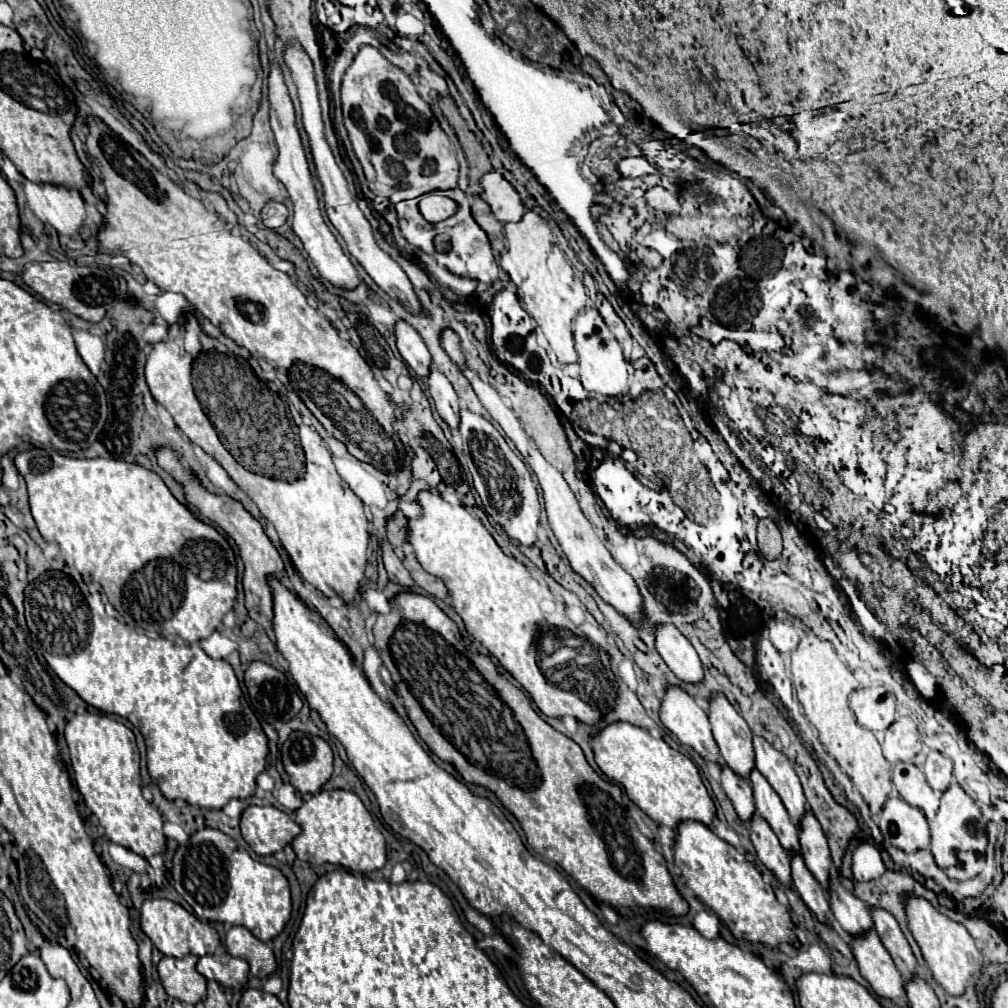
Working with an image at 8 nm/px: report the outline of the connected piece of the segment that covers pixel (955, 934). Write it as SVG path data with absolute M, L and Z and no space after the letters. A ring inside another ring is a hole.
M907 893L905 895L905 915L907 915L907 925L911 935L915 937L925 963L929 965L935 981L949 993L949 995L961 995L965 991L967 981L975 975L979 969L979 951L973 943L973 937L967 933L967 929L949 919L947 915L939 913L927 899Z

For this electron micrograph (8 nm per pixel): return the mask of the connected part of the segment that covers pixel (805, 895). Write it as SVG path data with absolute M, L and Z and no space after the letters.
M799 851L789 853L791 859L791 879L793 879L793 887L797 889L797 893L801 895L801 899L805 901L805 905L825 923L829 923L829 901L827 901L827 893L823 891L823 887L819 885L819 881L811 875L811 871L807 871L807 865L803 863L803 857L799 855Z

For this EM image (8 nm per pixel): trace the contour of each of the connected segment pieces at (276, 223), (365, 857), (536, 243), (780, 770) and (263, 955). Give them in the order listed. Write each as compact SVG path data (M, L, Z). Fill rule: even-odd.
M269 201L269 203L261 209L261 219L263 219L263 225L265 225L265 227L277 229L277 227L281 227L281 225L287 221L287 207L285 207L283 203Z
M319 791L311 799L307 799L297 811L295 821L301 825L301 835L293 839L293 849L297 859L323 865L343 865L349 871L371 873L381 869L387 863L385 837L375 829L373 817L363 805L363 801L351 791Z
M527 211L521 221L505 223L505 251L499 257L499 265L509 273L517 285L517 295L523 301L527 313L543 329L551 349L563 363L573 363L577 353L573 349L571 321L587 303L587 287L583 279L575 277L575 271L567 255L559 249L547 221L535 211Z
M753 735L753 749L755 749L755 767L763 773L763 777L777 791L793 823L799 823L807 801L803 795L799 777L795 769L791 767L789 759L781 751L777 751L767 739L759 735Z
M231 927L225 937L225 947L229 955L245 959L251 967L251 973L259 979L269 977L277 969L273 949L263 941L255 939L245 927Z

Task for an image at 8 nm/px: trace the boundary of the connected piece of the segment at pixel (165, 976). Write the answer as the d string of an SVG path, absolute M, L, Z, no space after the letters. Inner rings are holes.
M187 955L183 959L161 959L159 977L167 995L189 1005L195 1005L207 997L207 979L195 969L197 961L199 957L195 955Z

